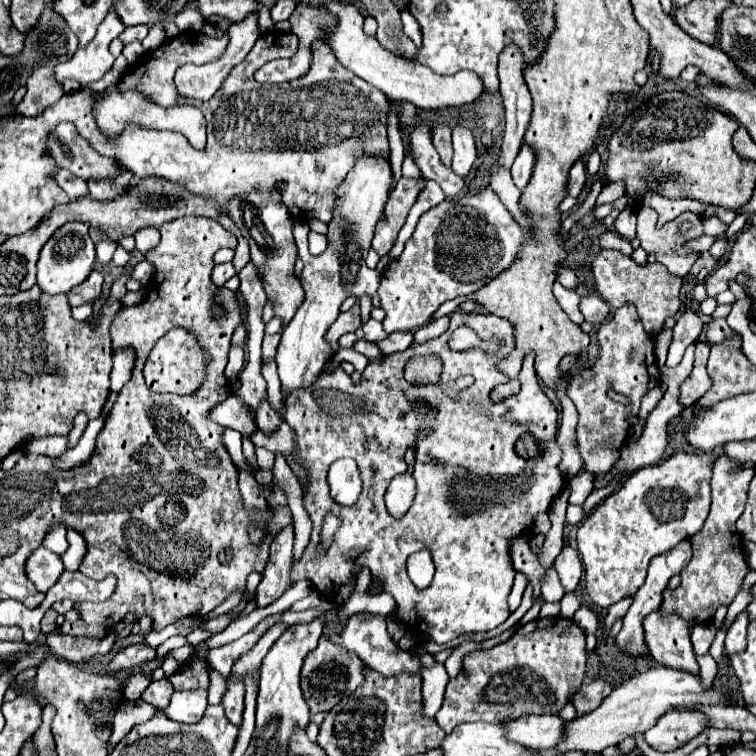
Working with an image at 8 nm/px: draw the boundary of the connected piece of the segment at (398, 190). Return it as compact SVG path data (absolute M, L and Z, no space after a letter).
M402 177L396 183L392 197L386 203L384 219L378 223L378 229L376 229L376 235L374 235L374 241L372 241L372 247L380 257L388 255L390 249L394 247L396 235L402 229L406 215L408 215L410 207L416 203L422 189L424 189L424 181L416 181L416 179Z

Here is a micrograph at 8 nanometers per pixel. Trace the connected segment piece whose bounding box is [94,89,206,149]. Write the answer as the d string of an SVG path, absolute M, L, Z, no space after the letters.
M108 89L106 97L98 99L98 105L94 107L94 119L98 121L98 125L102 125L102 129L106 129L106 133L118 133L118 129L124 129L130 121L138 121L138 125L148 125L152 129L178 131L196 149L206 147L206 119L198 107L190 107L190 105L160 107L160 105L154 105L152 101L146 101L142 93L134 93L134 91L118 93L118 89Z

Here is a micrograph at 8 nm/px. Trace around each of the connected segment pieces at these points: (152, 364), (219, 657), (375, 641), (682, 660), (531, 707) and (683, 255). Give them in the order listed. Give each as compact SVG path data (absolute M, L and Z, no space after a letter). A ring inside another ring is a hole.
M172 329L166 333L154 347L148 358L148 385L158 393L178 393L192 395L196 393L206 379L206 365L210 361L208 351L198 343L194 333L188 329Z
M282 613L270 615L260 621L260 623L258 623L250 633L246 633L244 637L240 637L240 639L236 639L236 641L228 643L228 645L224 645L224 647L212 649L212 651L208 653L208 661L210 661L212 668L219 671L222 676L227 677L231 671L234 659L238 659L242 653L250 651L250 649L258 643L258 639L260 639L272 625L280 622L281 617Z
M352 615L348 625L344 627L342 635L334 637L338 643L342 643L346 649L350 649L352 653L356 653L366 665L370 665L372 669L376 669L378 673L382 675L394 675L394 673L400 673L400 671L410 671L410 673L416 673L420 671L420 659L418 659L418 653L412 655L408 651L402 651L394 641L392 637L388 635L386 631L386 621L384 617L380 615Z
M658 611L644 621L646 643L652 657L670 669L698 675L700 667L690 643L690 627L680 617L662 617Z
M552 617L522 625L514 637L490 651L466 657L462 671L448 681L436 723L450 733L460 723L502 723L522 715L558 715L580 689L586 673L586 633L572 619Z
M638 205L638 207L634 207L634 213L636 213L636 219L638 219L638 223L636 223L636 237L640 239L642 249L644 249L648 255L656 255L656 261L662 263L662 265L668 269L668 273L678 275L678 277L684 277L684 275L692 269L692 265L696 263L696 259L700 257L700 251L686 249L686 243L692 241L692 239L698 239L698 237L702 235L702 219L700 219L696 213L686 211L686 213L678 215L676 219L668 221L666 225L658 227L658 223L656 223L656 221L658 221L658 215L656 215L656 211L654 211L652 207ZM684 219L690 221L690 223L694 225L694 229L690 229L690 231L684 233L684 235L680 235L680 233L678 233L678 225L680 225Z

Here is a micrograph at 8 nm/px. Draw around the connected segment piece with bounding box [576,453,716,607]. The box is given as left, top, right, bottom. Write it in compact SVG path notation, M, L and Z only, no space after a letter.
M676 453L664 463L642 467L634 471L630 477L624 479L622 485L616 487L616 491L604 499L592 515L582 523L578 529L576 541L578 541L578 553L584 563L584 575L586 575L586 591L590 599L600 607L610 607L612 603L632 597L644 583L648 563L652 557L660 555L662 551L672 549L678 545L678 541L690 539L698 529L702 529L706 511L704 507L710 507L710 479L712 479L712 465L716 457L712 455L696 455L696 453Z

